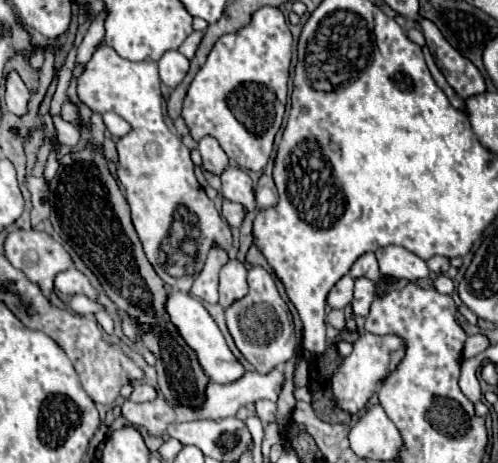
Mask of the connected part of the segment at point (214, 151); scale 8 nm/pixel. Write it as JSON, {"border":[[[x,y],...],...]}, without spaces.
{"border":[[[203,136],[197,142],[197,148],[199,148],[201,156],[203,156],[203,168],[205,170],[221,174],[229,166],[229,158],[227,158],[227,154],[223,152],[223,148],[219,146],[219,142],[215,138]]]}

